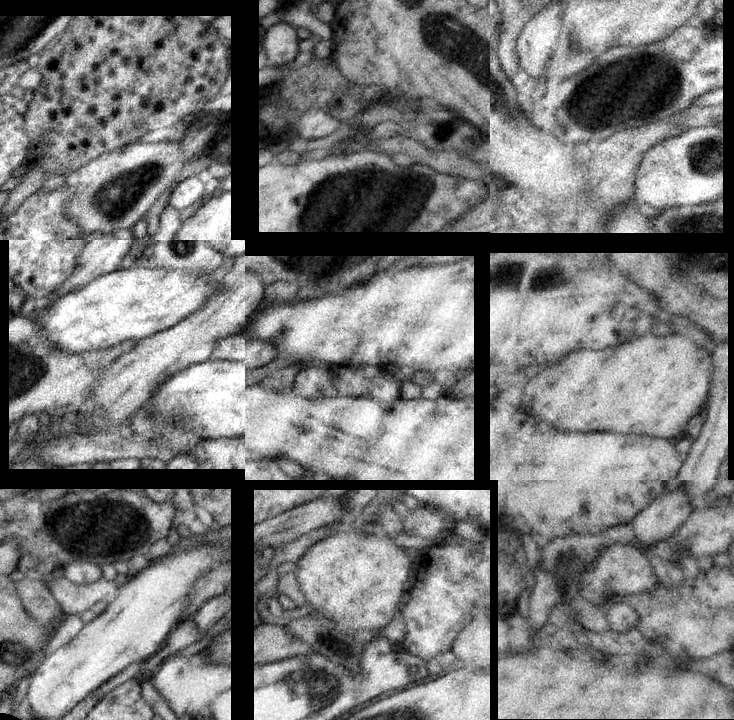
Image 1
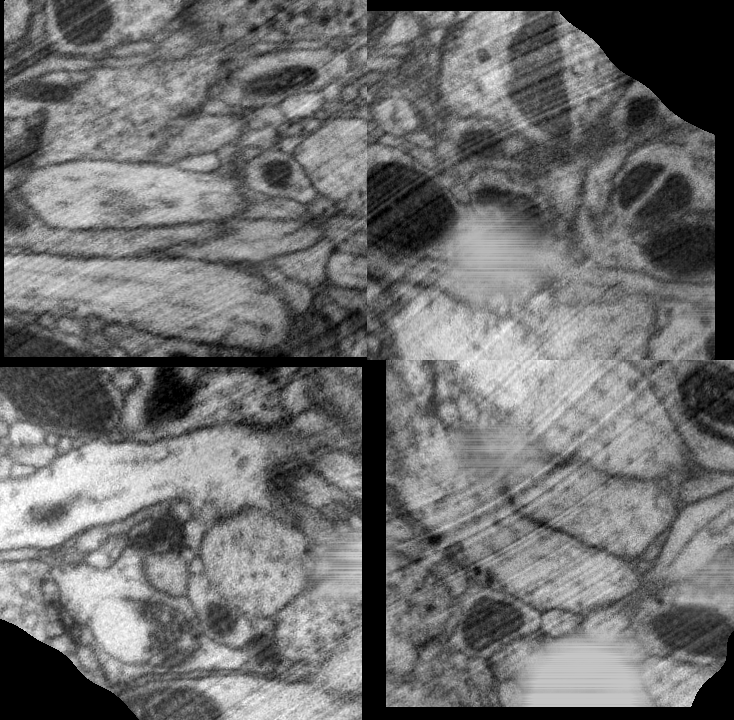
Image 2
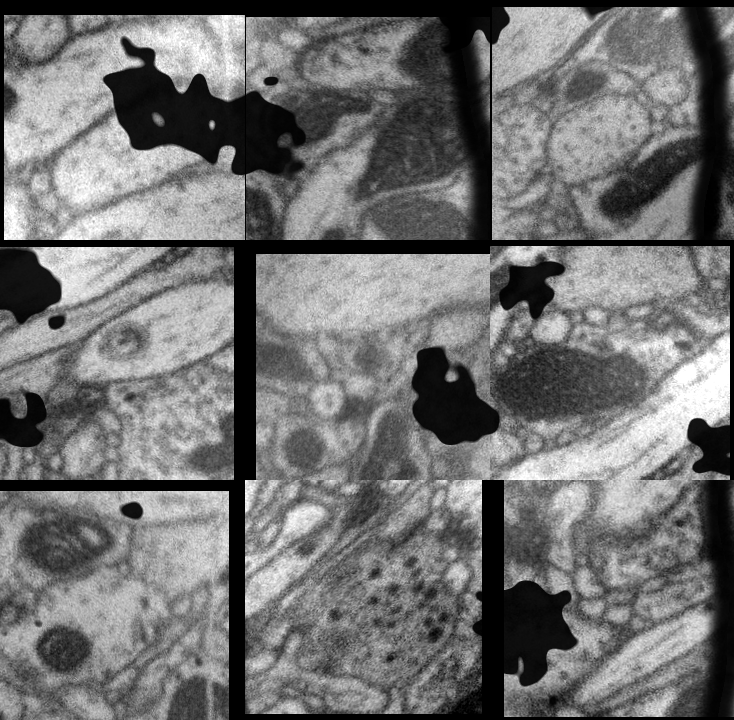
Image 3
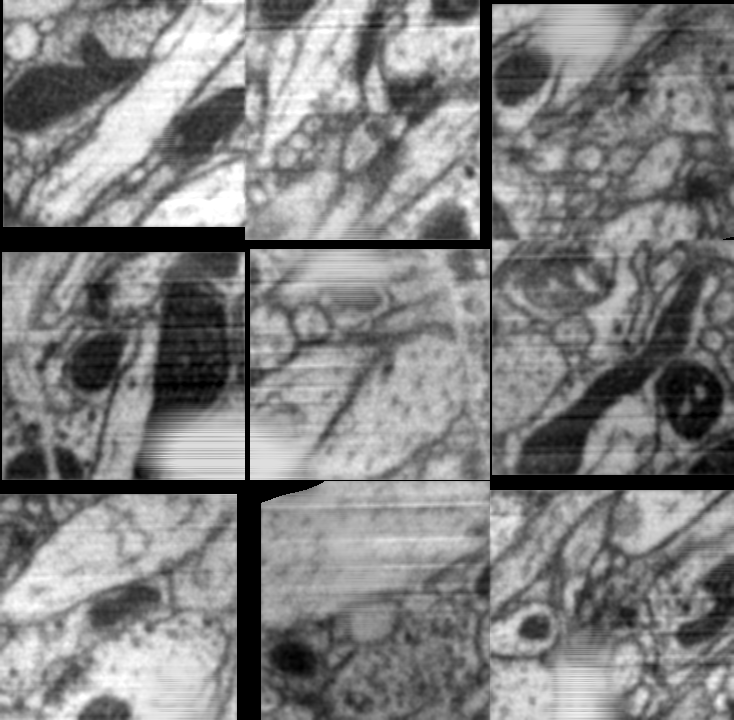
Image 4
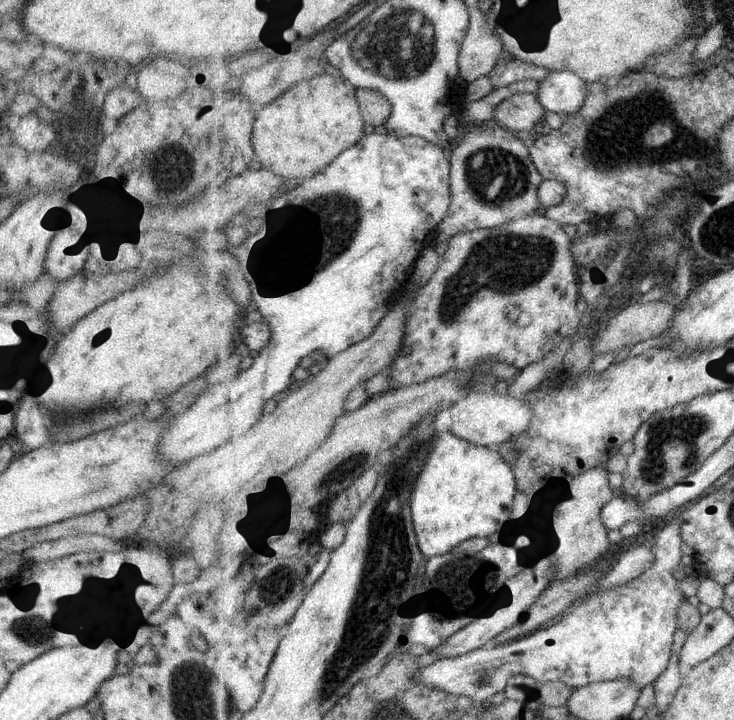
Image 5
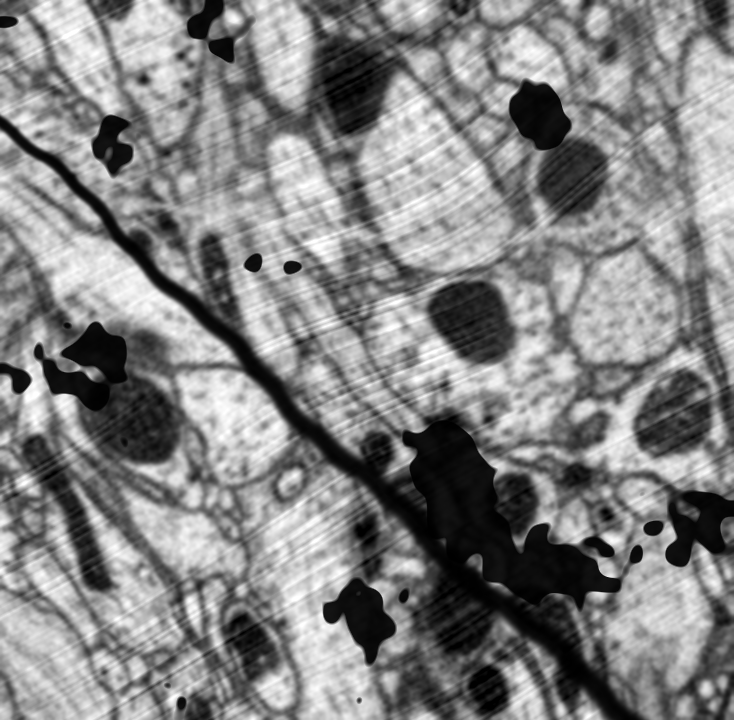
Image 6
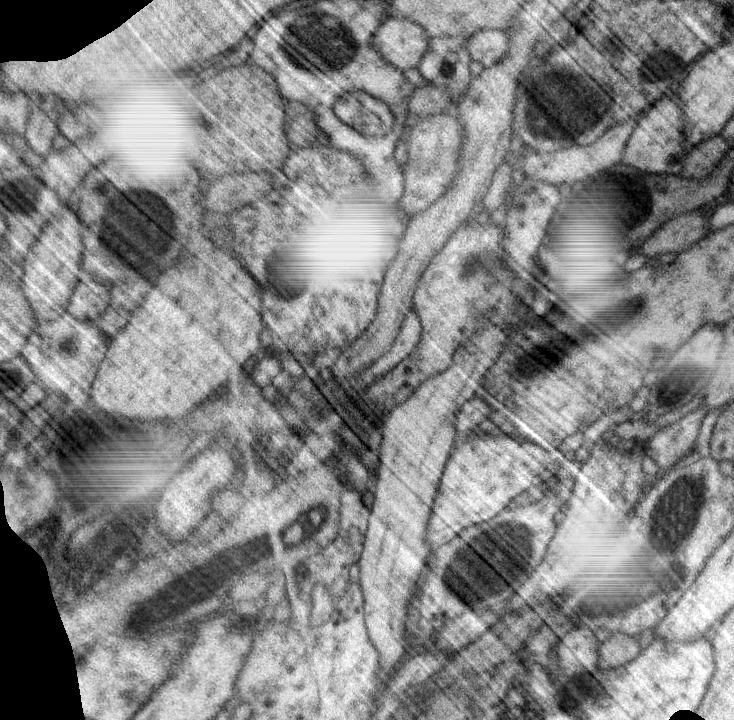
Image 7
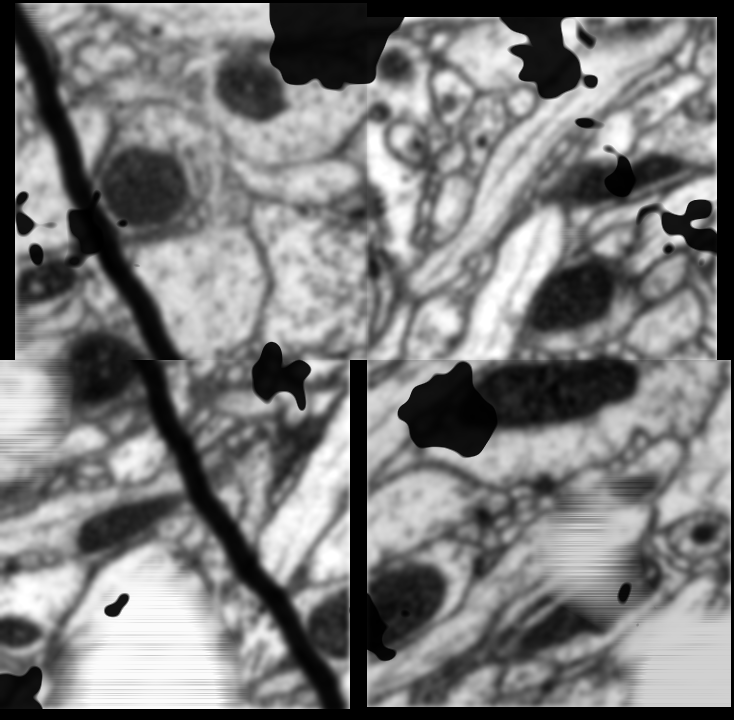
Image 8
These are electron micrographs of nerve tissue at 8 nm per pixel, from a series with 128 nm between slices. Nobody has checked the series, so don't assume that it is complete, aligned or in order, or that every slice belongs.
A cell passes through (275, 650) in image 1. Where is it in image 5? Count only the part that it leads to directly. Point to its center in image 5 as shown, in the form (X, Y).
(376, 108)

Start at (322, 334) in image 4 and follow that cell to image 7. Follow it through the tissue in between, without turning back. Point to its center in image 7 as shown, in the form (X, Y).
(90, 299)

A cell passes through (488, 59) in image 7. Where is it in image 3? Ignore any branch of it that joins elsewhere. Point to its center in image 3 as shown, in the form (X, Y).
(554, 327)

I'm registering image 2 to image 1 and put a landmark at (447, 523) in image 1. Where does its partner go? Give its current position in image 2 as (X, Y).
(394, 526)

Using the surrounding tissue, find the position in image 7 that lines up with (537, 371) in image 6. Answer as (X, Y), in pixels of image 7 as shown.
(314, 181)

